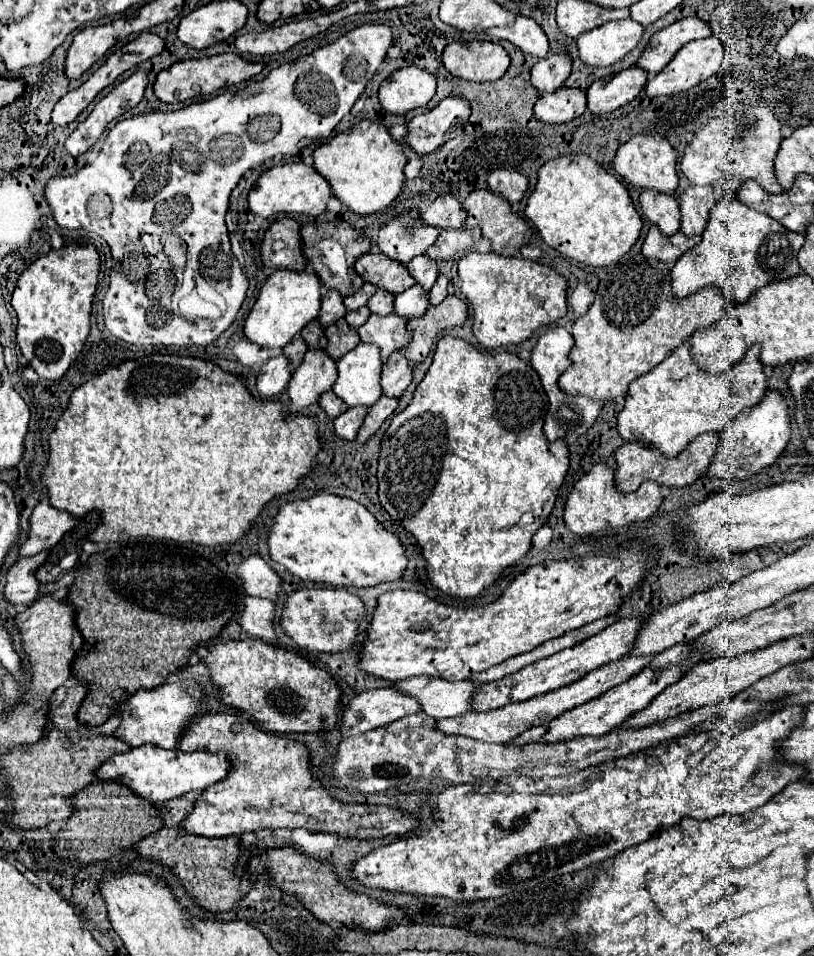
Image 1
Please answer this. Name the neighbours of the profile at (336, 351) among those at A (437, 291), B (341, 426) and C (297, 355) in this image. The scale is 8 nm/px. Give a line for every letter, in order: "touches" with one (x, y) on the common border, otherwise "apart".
A: apart
B: apart
C: apart

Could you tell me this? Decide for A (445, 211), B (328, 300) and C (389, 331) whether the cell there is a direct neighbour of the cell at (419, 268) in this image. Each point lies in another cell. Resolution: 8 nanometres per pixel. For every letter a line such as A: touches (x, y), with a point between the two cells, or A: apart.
A: apart
B: apart
C: apart

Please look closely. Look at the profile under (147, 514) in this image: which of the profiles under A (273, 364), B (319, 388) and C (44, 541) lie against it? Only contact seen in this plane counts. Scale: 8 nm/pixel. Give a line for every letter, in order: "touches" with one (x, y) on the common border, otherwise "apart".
A: touches (268, 398)
B: touches (296, 413)
C: touches (60, 509)

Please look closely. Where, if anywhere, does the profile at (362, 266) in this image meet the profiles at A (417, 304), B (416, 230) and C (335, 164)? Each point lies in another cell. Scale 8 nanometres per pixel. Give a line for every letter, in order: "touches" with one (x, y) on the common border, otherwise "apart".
A: touches (404, 290)
B: touches (392, 258)
C: apart

